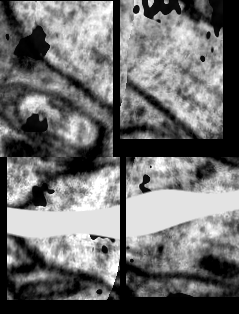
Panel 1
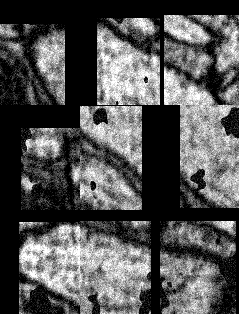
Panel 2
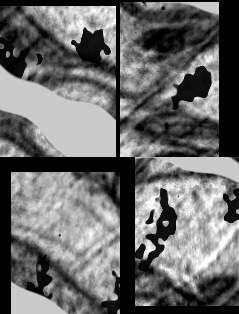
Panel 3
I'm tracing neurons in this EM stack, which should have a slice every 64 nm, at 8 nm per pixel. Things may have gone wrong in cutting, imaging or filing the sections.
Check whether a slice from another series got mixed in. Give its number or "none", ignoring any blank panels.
none

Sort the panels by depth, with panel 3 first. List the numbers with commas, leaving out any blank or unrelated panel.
3, 1, 2

